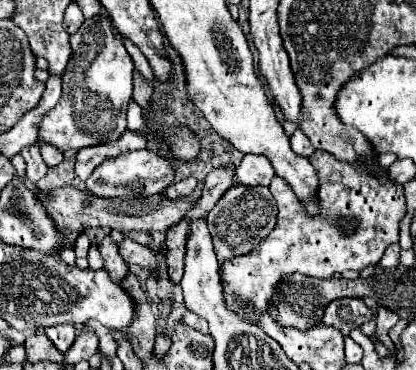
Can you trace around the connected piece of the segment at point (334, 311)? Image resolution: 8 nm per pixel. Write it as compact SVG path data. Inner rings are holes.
M335 299L325 307L323 325L335 327L343 335L349 335L355 327L361 327L373 317L371 309L363 303L363 299Z

